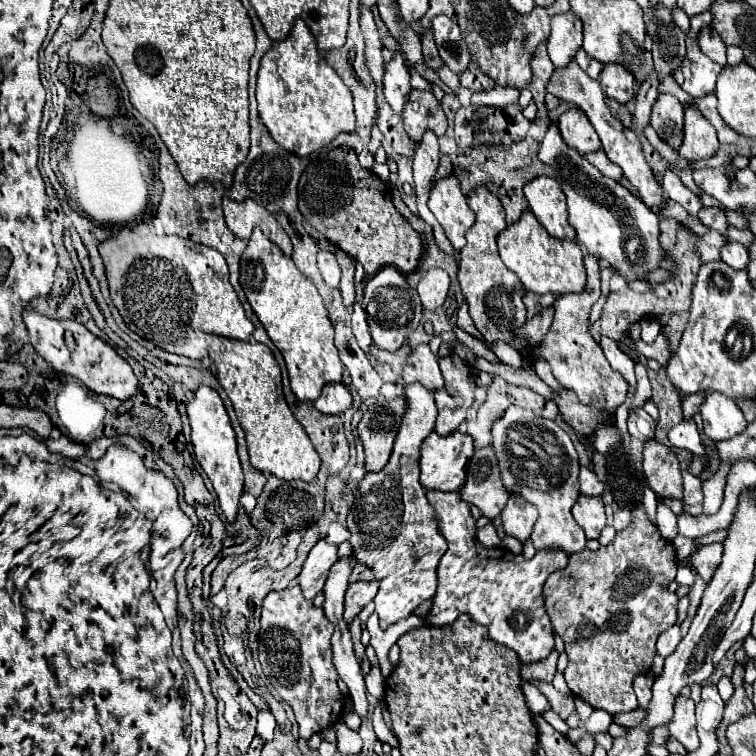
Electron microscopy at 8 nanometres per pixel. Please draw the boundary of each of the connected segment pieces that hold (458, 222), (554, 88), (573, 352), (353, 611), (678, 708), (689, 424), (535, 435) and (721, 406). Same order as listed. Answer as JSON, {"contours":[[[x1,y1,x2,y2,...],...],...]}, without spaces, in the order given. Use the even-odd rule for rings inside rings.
{"contours":[[[454,174,440,178,432,184,428,208,442,224,448,240,458,252,466,244,464,234,474,224,476,218,474,218,474,212,468,208,466,196,462,194,462,188,460,188,460,180]],[[572,60,572,62,568,62,564,68,556,68,556,70,554,70,554,74,552,74,546,90,548,90,550,94,554,94,554,96,558,96,558,98,562,98,562,100,566,100,566,102,570,102,570,104,574,104,574,106,578,106,580,110,586,112,588,120,592,122,594,130,598,132,598,136,600,136,600,140,602,140,602,148,604,148,606,156,624,170,624,176,626,176,626,178,630,180,630,184,636,188,636,192,638,192,638,196,642,198,642,202,648,204,650,208,652,208,652,206,662,208,662,206,664,206,664,192,662,192,662,188,660,188,658,182,656,182,656,178,654,178,654,174,652,174,652,168,650,168,650,166,646,164,646,160,644,160,644,154,642,154,638,136,636,136,630,128,624,128,624,126,610,114,610,110,608,110,606,104,604,104,604,92,602,92,602,88,600,88,598,80,590,78,590,76]],[[584,256,584,266,588,272,588,282,584,292,580,294,562,294,556,302,554,302,554,320,552,326,546,334,546,338,542,340,540,346,532,348,530,354,536,354,536,358,546,358,552,366,552,374,554,378,570,390,576,390,580,402,584,404,594,404,608,408,608,410,616,410,628,392,628,382,622,378,622,374,614,372,600,348,600,344,592,338,590,330,588,330,588,316,590,316,590,308,592,304,600,298,600,270,598,270,598,258,594,256]],[[372,580,372,582,354,582,348,586,346,590,346,604,344,604,344,618,346,622,350,622,354,616,358,616,358,612,376,596,380,582]],[[678,696,674,704,674,716,668,724,670,734,688,750,694,752,698,750,698,734,696,734,696,714,694,714,694,700]],[[682,420,678,426,674,426,668,432,668,438,678,448,686,448,692,454,704,454,704,446,702,446,702,440,700,440,700,432,698,432,694,420]],[[510,406,500,418,496,418,492,422,490,434,506,490,510,494,520,494,522,498,532,502,540,514,536,530,532,532,532,542,536,550,562,548,568,554,574,554,586,548,586,536,570,514,570,508,580,496,580,464,578,452,570,436,554,420,548,418,538,418,526,424,526,414,522,414,518,406],[532,424,540,426,540,430,536,430]],[[708,394,700,408,700,414,704,420,704,434,714,442,734,438,748,426,736,402,730,402,730,398,726,398,724,394]]]}

